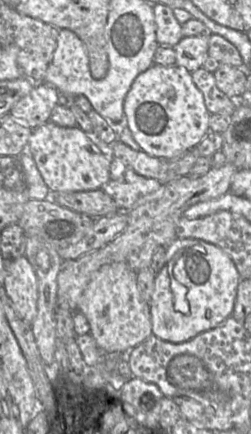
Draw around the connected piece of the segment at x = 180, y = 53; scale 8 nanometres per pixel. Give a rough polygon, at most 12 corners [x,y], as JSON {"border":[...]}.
{"border":[[208,34],[183,37],[173,47],[176,65],[191,73],[207,58]]}

